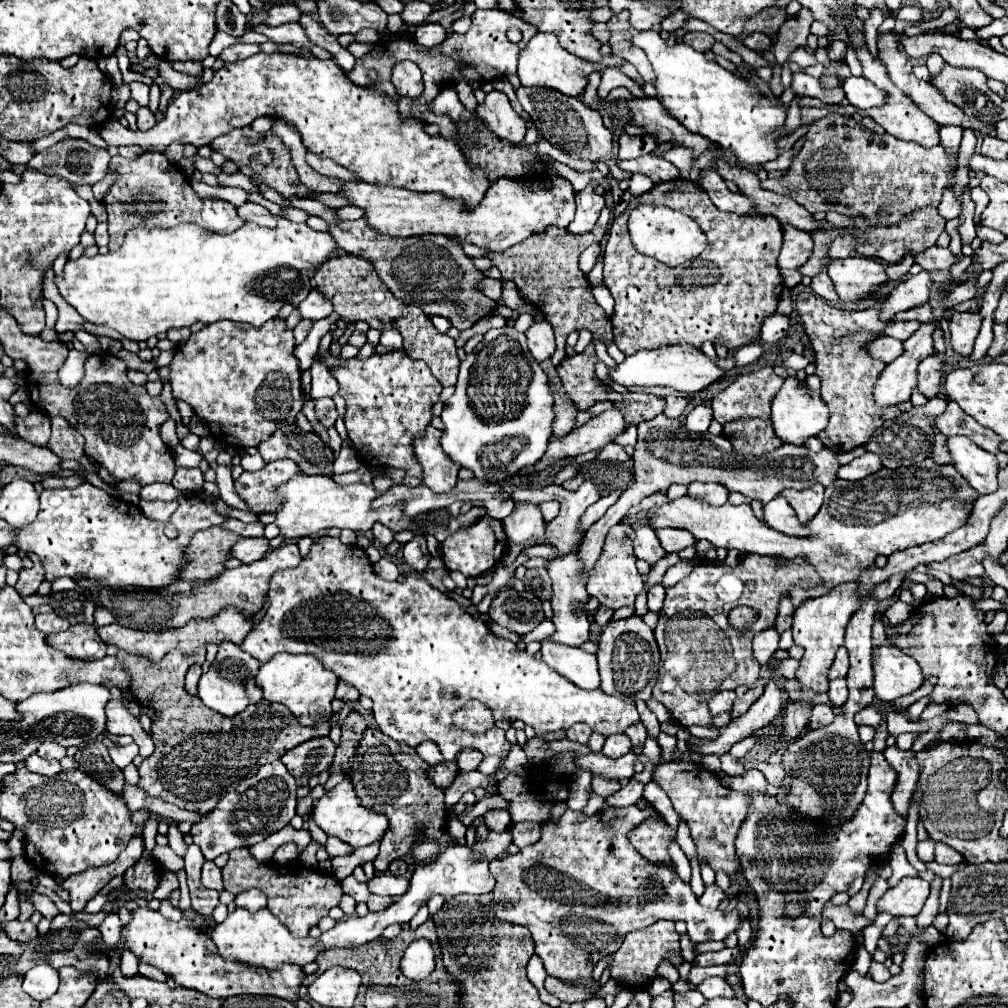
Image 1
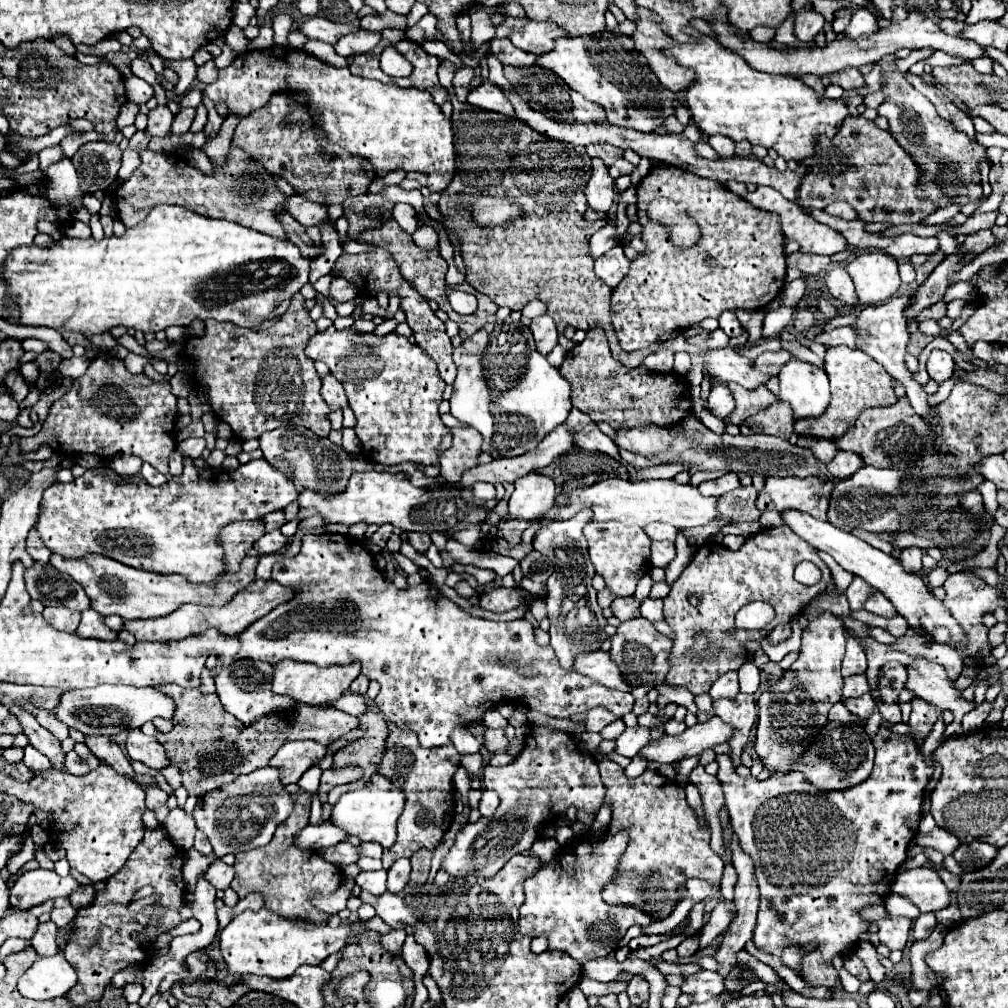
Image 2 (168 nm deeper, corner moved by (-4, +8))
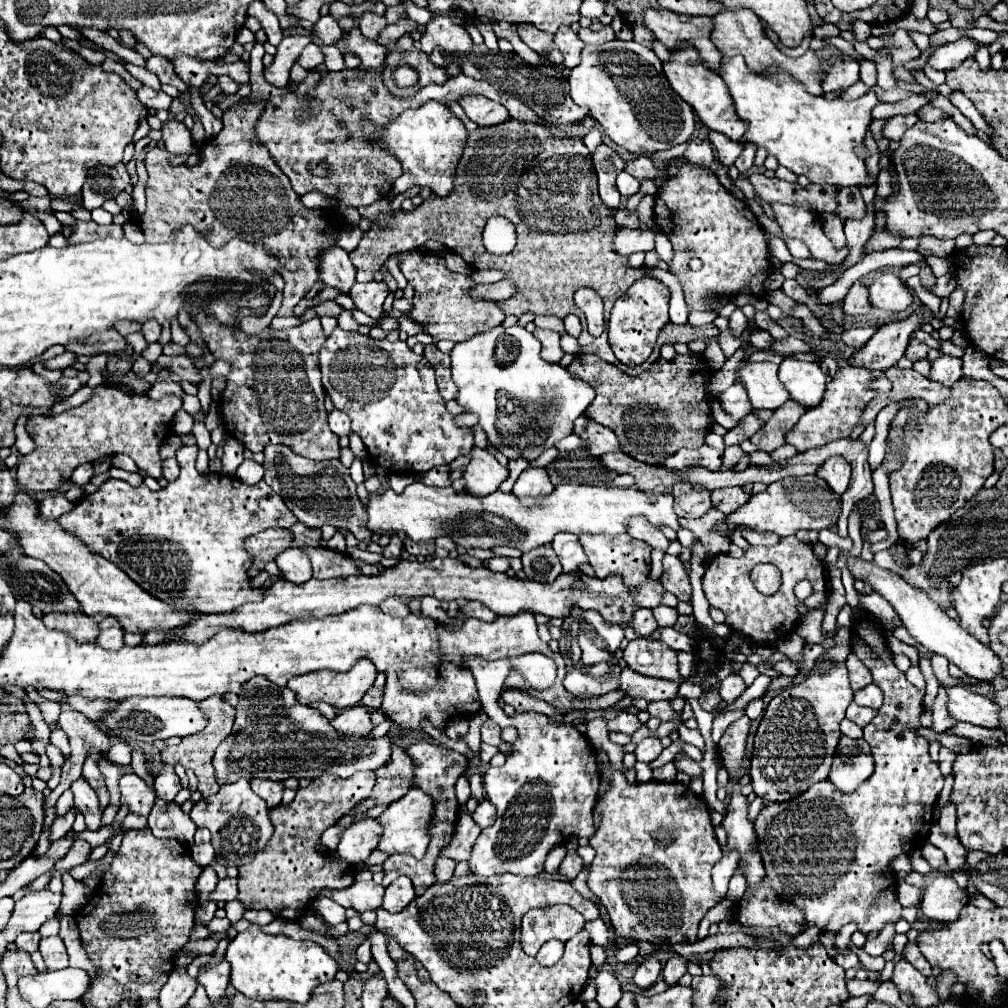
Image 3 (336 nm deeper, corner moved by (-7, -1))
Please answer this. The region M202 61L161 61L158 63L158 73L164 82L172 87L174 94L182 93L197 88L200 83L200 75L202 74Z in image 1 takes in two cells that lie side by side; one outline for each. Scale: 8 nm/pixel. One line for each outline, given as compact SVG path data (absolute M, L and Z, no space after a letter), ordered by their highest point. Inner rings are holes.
M161 61L158 63L158 73L164 80L164 82L172 87L174 94L182 93L188 90L197 88L200 83L200 77L189 76L183 72L177 72L173 68L172 63L168 61Z
M175 61L172 62L172 66L177 72L186 73L189 76L200 77L203 70L202 61Z

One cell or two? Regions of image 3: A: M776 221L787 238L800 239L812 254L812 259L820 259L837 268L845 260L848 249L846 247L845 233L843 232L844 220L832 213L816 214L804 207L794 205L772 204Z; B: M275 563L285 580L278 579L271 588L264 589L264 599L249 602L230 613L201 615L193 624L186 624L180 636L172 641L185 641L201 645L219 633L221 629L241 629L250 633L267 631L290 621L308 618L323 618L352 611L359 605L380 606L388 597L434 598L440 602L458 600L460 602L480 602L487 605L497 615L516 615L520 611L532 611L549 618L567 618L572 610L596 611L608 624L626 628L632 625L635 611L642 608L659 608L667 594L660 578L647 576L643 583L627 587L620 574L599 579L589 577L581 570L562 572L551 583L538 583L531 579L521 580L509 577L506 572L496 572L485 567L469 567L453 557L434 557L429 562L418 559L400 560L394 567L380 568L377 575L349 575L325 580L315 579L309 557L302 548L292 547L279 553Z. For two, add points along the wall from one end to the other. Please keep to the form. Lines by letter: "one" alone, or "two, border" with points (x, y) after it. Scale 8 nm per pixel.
A: two, border (821, 215), (824, 234), (835, 247), (839, 249), (846, 247)
B: two, border (312, 578), (300, 584), (285, 580)

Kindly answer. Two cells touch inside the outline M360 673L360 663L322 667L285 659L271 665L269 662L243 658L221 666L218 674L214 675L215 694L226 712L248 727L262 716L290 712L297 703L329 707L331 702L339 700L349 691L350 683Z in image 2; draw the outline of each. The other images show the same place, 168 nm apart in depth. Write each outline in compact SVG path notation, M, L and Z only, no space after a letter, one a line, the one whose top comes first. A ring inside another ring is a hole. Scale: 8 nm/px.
M249 658L233 660L229 665L222 665L218 674L214 675L215 694L226 712L248 727L262 716L287 713L296 707L296 701L289 696L272 692L272 676L273 665L269 662Z
M285 659L273 664L271 682L272 692L289 696L296 703L309 706L329 707L331 702L339 700L349 691L350 683L361 673L360 663L350 663L346 666L317 666L308 662Z

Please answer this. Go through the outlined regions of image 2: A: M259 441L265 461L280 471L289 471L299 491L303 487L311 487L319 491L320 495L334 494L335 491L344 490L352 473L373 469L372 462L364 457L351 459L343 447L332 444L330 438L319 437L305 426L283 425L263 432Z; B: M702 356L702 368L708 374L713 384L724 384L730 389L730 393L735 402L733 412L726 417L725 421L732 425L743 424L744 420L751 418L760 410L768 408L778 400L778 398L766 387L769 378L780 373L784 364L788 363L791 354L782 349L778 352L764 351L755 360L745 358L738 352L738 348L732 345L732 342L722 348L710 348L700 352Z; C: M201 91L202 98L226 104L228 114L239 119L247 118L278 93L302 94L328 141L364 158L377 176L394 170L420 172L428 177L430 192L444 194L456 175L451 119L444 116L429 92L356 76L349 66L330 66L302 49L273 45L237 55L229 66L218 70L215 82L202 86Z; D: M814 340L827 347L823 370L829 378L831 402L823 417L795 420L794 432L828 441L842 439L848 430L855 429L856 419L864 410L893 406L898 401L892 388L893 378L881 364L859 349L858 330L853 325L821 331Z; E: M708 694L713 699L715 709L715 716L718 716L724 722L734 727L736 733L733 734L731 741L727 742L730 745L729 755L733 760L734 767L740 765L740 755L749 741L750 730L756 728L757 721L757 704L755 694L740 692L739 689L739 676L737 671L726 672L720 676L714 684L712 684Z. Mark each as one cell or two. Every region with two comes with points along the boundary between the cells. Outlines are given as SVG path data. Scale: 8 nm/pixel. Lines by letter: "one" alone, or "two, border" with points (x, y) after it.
A: one
B: two, border (727, 385), (734, 382), (748, 389), (760, 384), (764, 385)
C: one
D: two, border (827, 347), (836, 344), (848, 345), (852, 348), (858, 347)
E: two, border (739, 691), (734, 697), (720, 697), (713, 700)

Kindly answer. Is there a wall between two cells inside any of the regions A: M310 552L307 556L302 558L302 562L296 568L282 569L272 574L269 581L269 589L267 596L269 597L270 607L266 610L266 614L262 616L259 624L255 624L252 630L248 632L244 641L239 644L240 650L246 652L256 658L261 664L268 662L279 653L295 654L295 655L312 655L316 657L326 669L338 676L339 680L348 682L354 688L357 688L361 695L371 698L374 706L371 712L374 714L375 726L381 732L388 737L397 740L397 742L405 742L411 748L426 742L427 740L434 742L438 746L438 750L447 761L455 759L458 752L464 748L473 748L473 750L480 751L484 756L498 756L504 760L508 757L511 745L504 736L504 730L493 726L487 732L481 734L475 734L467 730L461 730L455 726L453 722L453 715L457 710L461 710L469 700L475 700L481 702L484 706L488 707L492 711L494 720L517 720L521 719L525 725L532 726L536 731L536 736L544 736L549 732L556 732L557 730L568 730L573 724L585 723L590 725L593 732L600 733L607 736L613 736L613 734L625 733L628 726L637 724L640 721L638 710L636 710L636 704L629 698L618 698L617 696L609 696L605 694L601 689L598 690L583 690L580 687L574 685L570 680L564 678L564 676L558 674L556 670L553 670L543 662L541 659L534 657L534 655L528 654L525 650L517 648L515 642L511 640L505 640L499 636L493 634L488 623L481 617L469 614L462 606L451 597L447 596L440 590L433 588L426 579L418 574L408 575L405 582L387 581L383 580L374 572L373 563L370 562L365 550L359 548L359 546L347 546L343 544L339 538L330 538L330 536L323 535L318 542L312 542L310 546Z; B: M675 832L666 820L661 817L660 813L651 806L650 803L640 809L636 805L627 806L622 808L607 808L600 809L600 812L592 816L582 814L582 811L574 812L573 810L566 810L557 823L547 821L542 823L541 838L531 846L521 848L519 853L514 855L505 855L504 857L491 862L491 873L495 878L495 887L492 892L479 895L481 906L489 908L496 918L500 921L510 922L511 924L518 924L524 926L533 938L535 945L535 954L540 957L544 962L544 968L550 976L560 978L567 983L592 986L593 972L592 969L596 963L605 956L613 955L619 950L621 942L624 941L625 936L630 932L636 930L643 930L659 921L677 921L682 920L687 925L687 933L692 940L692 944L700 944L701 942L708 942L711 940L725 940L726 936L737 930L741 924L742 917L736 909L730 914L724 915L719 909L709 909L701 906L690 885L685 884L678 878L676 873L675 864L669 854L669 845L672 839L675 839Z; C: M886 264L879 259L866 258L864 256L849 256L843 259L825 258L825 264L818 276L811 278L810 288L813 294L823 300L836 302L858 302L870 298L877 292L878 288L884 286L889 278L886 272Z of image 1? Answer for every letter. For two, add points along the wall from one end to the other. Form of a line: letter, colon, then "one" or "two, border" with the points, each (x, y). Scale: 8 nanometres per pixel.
A: one
B: two, border (660, 817), (646, 817), (626, 836), (629, 843), (646, 861), (674, 867)
C: two, border (831, 259), (827, 263), (826, 272), (840, 299)

